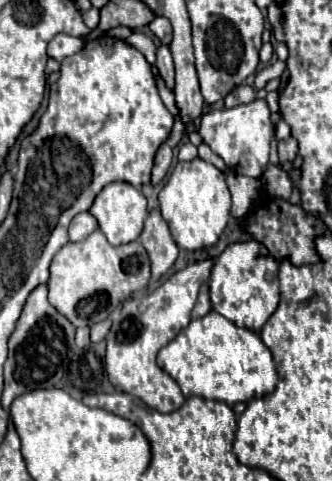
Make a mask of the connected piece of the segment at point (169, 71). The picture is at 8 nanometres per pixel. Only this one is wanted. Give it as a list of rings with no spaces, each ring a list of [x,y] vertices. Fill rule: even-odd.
[[[161,44],[157,48],[157,68],[159,68],[161,78],[167,82],[167,86],[173,88],[173,84],[175,84],[175,70],[173,70],[173,60],[171,60],[169,46],[165,46],[165,44]]]

